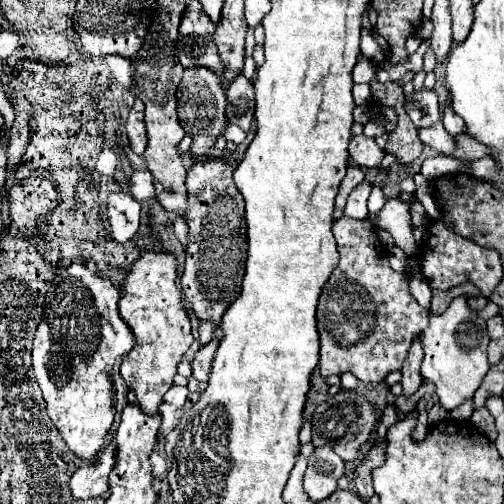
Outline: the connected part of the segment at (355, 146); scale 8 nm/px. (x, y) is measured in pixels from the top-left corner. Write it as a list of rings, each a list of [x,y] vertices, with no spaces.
[[[352,136],[350,140],[350,158],[354,164],[362,166],[364,170],[368,168],[378,168],[378,164],[382,162],[384,158],[384,150],[380,150],[376,146],[376,142],[372,138],[366,138],[366,136]]]

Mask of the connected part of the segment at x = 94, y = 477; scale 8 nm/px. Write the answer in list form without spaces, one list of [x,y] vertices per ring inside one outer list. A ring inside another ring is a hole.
[[[108,444],[104,452],[98,456],[96,464],[84,464],[80,466],[68,486],[70,494],[76,500],[88,500],[88,498],[106,498],[108,496],[108,474],[114,468],[114,452],[116,444]]]

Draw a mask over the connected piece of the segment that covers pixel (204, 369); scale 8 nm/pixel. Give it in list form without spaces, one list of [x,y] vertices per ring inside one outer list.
[[[214,338],[212,342],[208,342],[206,346],[202,346],[194,360],[192,360],[192,376],[204,384],[208,380],[208,374],[210,374],[210,368],[212,368],[212,360],[214,360],[214,354],[216,354],[216,348],[218,348],[218,340]]]

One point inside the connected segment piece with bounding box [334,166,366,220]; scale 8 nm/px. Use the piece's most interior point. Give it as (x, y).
(355, 175)

